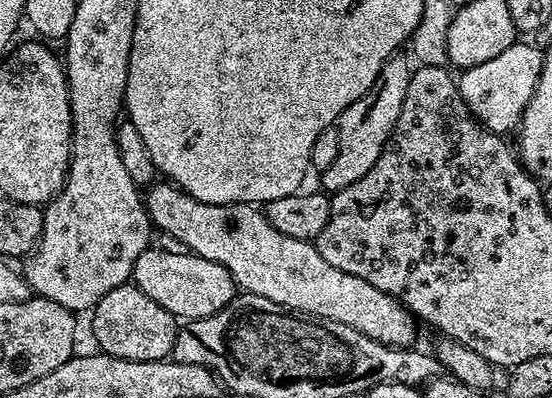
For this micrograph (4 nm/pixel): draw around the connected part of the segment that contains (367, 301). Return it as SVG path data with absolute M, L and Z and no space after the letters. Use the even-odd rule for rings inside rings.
M166 180L149 187L145 191L144 201L151 223L157 229L159 226L164 233L171 234L179 242L177 245L189 253L198 254L204 260L212 260L216 264L224 264L224 268L228 268L234 277L234 285L239 291L264 296L287 310L308 314L311 318L327 318L348 324L348 328L356 328L356 332L364 332L364 336L386 346L410 348L415 345L414 337L418 334L414 327L416 319L397 298L380 292L380 288L372 288L372 284L368 284L368 280L360 280L360 276L348 276L348 272L332 268L332 264L320 256L313 241L296 240L292 236L284 236L284 232L276 232L276 228L272 228L265 213L257 205L245 202L234 202L230 206L204 204Z

